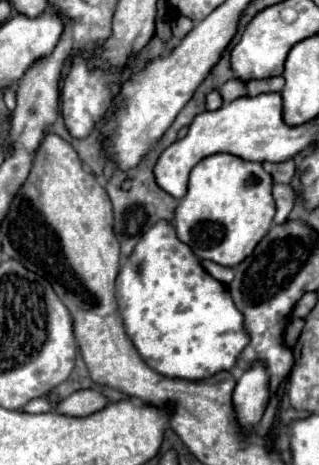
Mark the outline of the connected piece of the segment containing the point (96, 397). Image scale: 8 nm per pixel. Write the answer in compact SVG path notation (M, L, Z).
M85 389L85 391L75 391L67 399L59 401L55 411L69 417L87 417L95 411L101 411L105 405L107 405L107 399L99 391Z

